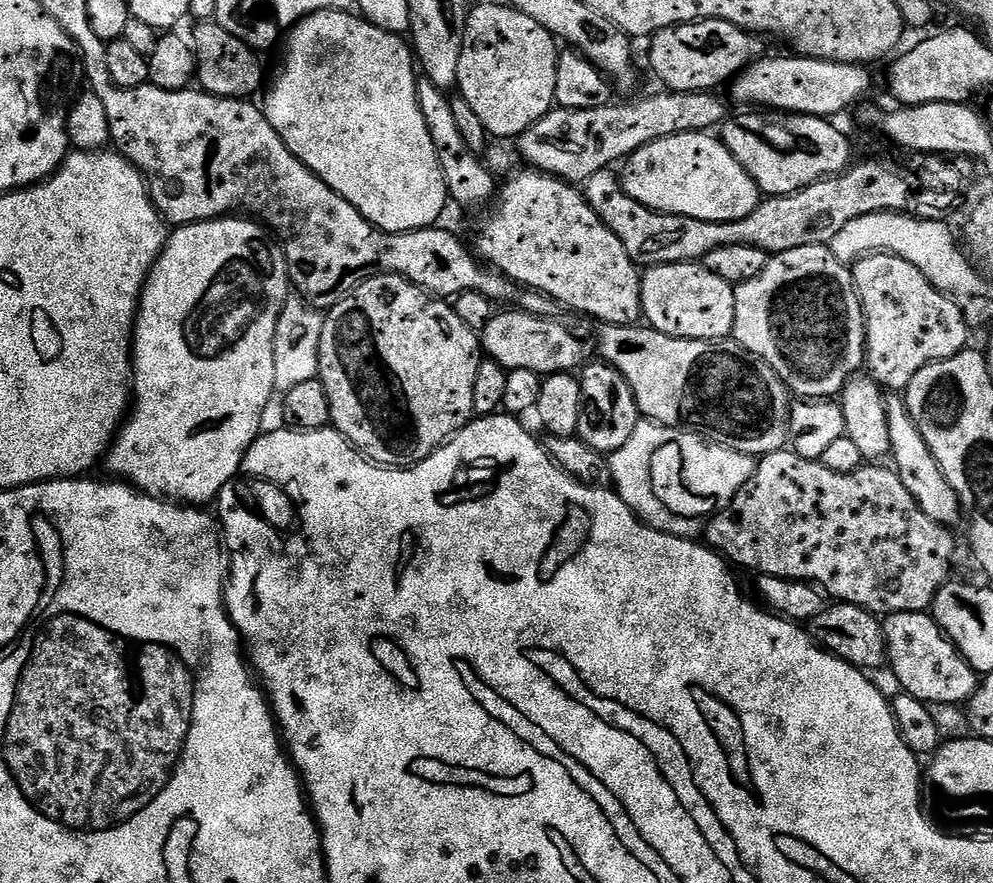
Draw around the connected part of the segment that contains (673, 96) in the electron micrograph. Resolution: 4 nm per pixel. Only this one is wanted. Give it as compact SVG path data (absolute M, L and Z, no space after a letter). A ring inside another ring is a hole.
M660 90L657 96L648 96L645 100L632 100L629 104L613 102L604 108L594 110L570 110L559 106L540 119L530 130L526 130L518 138L519 159L529 168L535 168L547 172L550 176L556 176L559 180L569 182L587 182L590 177L599 172L611 169L612 163L623 162L628 157L646 146L650 142L658 142L662 138L670 138L674 134L686 134L687 132L708 132L712 127L723 125L729 119L730 113L722 101L716 97L715 91L707 92L673 92Z

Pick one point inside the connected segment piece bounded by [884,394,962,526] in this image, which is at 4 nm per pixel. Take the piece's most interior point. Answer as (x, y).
(919, 470)

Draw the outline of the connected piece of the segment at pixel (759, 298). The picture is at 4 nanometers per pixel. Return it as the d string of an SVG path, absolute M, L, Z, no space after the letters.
M811 244L810 246L798 246L798 250L786 250L775 253L769 259L766 270L758 274L758 278L750 278L750 282L742 282L735 285L734 294L734 326L732 336L735 343L744 348L750 354L762 358L782 378L782 382L788 387L793 397L803 398L805 401L832 400L839 397L847 387L849 380L857 375L859 368L863 369L868 354L868 325L864 322L864 311L860 305L860 296L856 293L856 284L852 280L852 268L843 264L838 256L832 253L831 247L823 244Z

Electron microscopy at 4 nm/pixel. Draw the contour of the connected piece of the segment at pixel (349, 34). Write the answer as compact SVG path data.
M325 10L322 12L315 12L310 14L306 19L298 21L298 23L291 25L289 34L286 36L286 44L288 40L288 53L284 56L284 65L280 68L280 73L276 76L276 81L272 84L272 89L268 92L268 97L265 98L264 104L262 103L262 111L265 118L270 122L270 126L274 126L276 133L282 138L282 142L286 142L286 146L290 150L290 154L294 154L294 158L298 158L301 162L310 169L315 176L322 178L322 182L326 182L326 186L330 186L330 190L334 190L342 198L346 198L346 202L350 202L350 206L354 206L360 213L366 217L371 224L376 228L382 229L384 232L416 232L419 228L430 228L437 223L436 220L444 212L444 207L450 204L450 197L448 194L448 187L444 181L444 171L440 165L440 159L438 154L434 150L434 142L430 142L430 130L426 130L426 118L422 118L422 110L420 109L420 103L416 97L416 85L418 83L418 72L414 67L414 52L410 47L409 41L405 39L403 35L395 32L387 32L382 30L378 26L374 26L369 20L365 20L363 16L359 14L353 14L348 10Z

